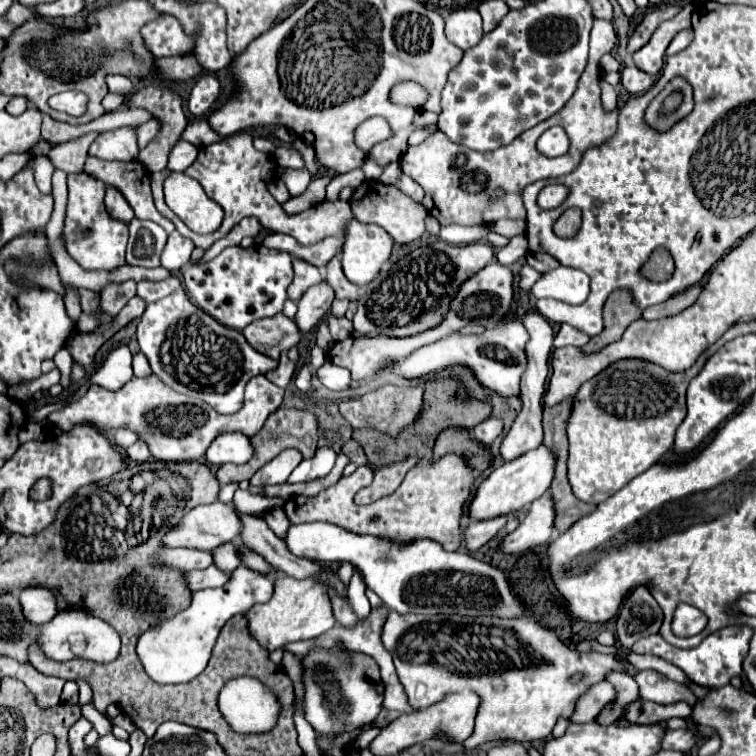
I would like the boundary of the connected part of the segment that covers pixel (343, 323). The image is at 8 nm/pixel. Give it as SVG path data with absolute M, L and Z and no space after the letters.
M330 314L328 324L330 324L330 334L332 334L334 342L342 342L344 338L348 338L348 336L354 332L352 322L350 322L348 318L334 318L334 316Z

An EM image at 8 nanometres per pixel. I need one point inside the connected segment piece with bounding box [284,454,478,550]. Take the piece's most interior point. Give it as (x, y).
(430, 502)

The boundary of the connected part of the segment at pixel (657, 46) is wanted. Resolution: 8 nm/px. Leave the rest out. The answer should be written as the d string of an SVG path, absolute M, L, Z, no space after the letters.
M688 4L686 8L680 10L678 16L674 16L672 20L666 20L658 26L658 30L652 34L650 42L646 46L642 46L638 52L634 52L632 60L634 64L644 70L650 76L658 76L662 66L664 66L664 52L670 44L670 40L674 38L676 32L690 28L690 14L692 14L692 6Z

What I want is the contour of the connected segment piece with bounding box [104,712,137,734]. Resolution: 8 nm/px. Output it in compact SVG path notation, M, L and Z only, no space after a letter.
M105 712L104 715L108 718L112 726L121 727L130 734L137 729L135 724L132 722L132 720L130 720L130 718L128 718L128 716L126 716L126 714L120 714L116 716L116 718L110 718L107 712Z

